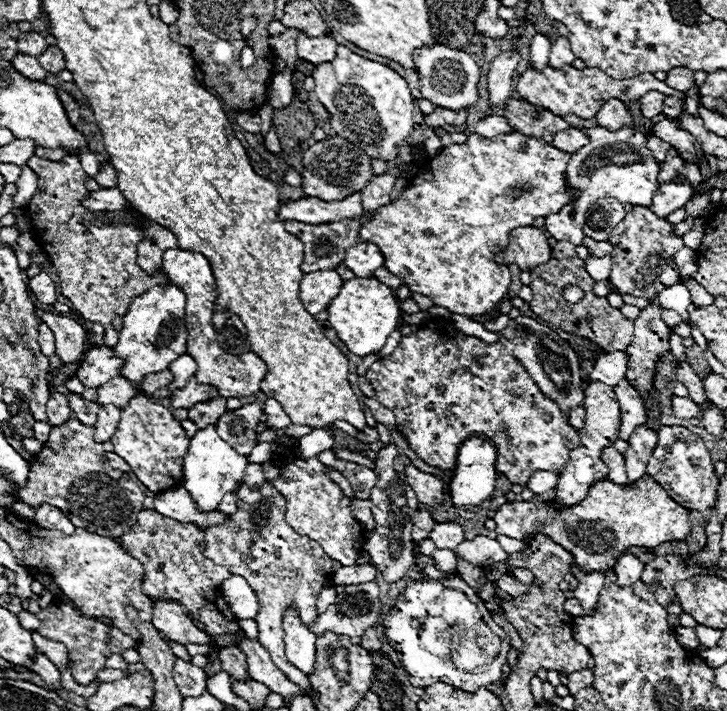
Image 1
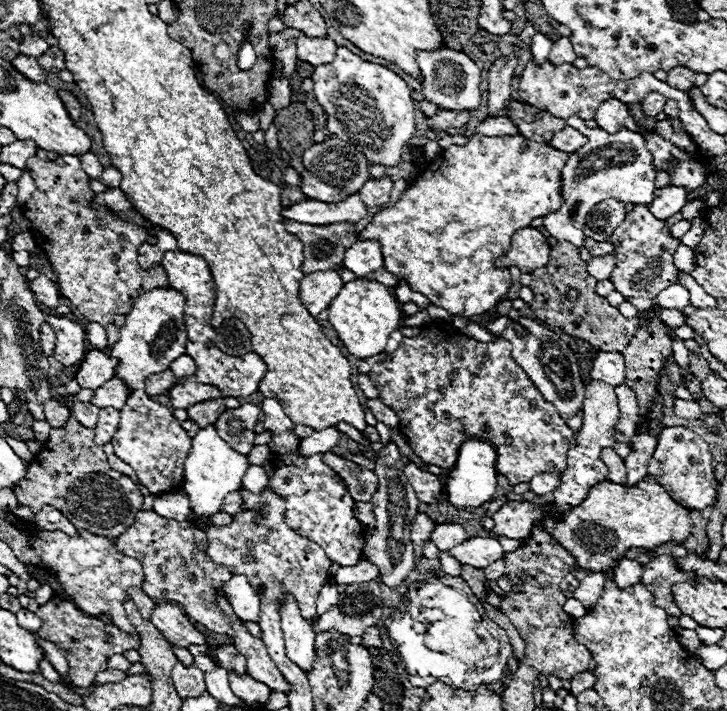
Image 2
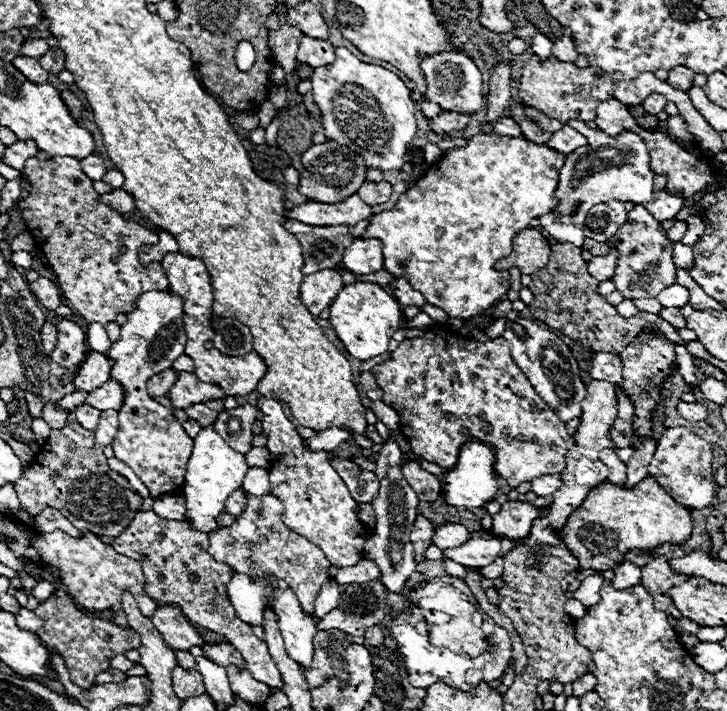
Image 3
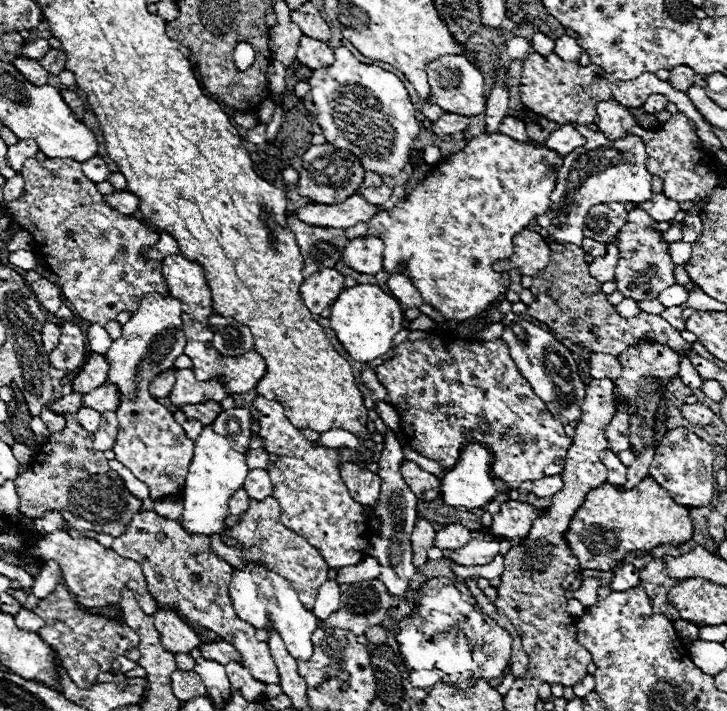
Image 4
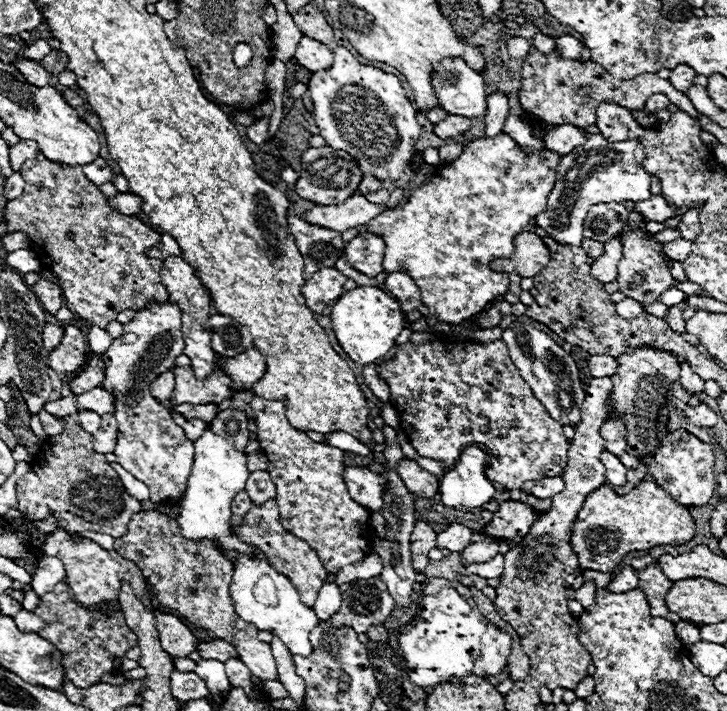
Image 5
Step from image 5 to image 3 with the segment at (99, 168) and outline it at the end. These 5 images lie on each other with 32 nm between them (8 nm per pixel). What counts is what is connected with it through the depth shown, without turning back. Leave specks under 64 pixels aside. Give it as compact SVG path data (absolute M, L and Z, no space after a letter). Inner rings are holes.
M94 154L82 158L82 168L84 168L84 174L86 174L90 180L102 180L104 172L108 170L108 168L104 166L104 162L102 162L98 156L94 156Z

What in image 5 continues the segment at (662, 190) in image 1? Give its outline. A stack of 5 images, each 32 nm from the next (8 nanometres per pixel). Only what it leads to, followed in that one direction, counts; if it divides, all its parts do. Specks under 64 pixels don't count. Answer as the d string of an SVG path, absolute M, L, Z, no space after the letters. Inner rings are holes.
M656 194L650 200L644 200L644 202L636 204L634 210L642 212L650 222L664 222L664 220L668 220L668 218L674 216L676 206L670 204L670 202L666 202L666 198L662 194Z

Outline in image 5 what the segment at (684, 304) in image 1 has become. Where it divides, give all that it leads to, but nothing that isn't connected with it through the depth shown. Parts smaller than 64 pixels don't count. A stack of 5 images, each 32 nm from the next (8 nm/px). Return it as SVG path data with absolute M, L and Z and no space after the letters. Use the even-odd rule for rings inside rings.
M670 286L666 292L660 294L660 302L666 306L678 306L684 302L684 298L686 298L686 294L682 290L678 290L676 286Z

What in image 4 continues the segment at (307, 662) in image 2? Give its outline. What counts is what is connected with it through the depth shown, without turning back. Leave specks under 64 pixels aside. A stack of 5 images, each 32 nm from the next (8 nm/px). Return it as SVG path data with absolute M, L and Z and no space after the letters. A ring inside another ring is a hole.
M250 564L246 570L234 570L232 580L228 584L228 596L240 620L256 628L266 628L268 622L272 622L274 628L280 632L280 638L284 640L286 650L292 658L304 662L312 658L312 634L318 628L318 618L302 606L294 588L282 576L276 576L274 572L268 572L262 566L258 568Z

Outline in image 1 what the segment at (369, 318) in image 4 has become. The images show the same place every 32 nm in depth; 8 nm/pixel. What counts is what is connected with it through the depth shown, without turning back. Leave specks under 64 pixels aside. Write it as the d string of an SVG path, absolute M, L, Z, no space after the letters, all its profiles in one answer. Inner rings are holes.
M376 278L346 280L340 288L340 294L328 304L330 326L338 332L338 338L356 356L368 356L378 352L386 344L390 332L398 328L398 318L400 318L400 306L392 288Z

